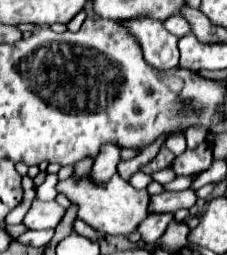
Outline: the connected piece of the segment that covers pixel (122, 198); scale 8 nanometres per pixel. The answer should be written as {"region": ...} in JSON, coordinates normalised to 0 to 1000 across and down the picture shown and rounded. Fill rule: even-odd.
{"region":[[[374,682],[357,698],[295,698],[251,714],[251,753],[286,761],[313,800],[339,808],[339,855],[357,855],[401,894],[454,910],[454,918],[568,918],[604,902],[604,886],[648,855],[648,808],[656,808],[656,761],[648,745],[604,745],[568,714],[551,714],[524,682],[480,698],[480,714],[427,722],[401,682]]]}

